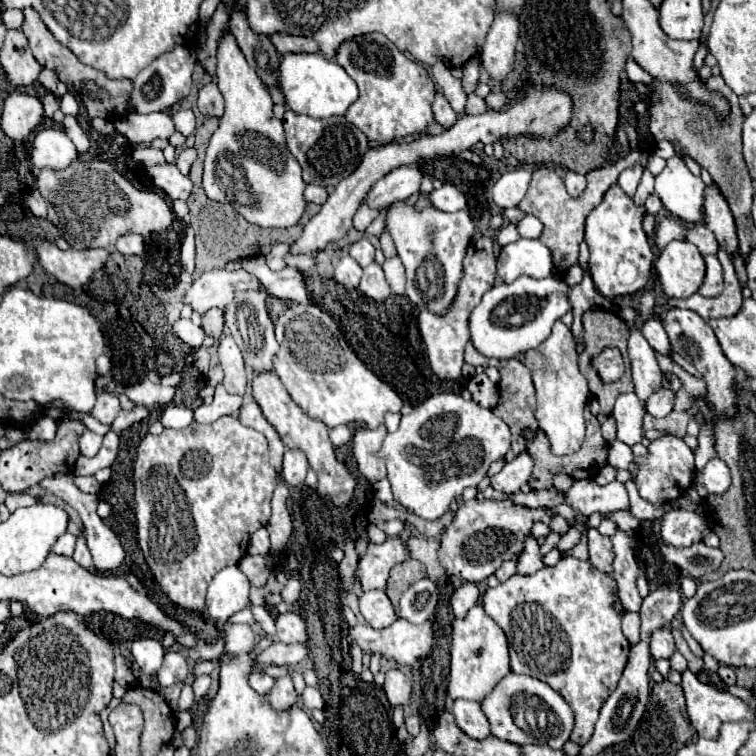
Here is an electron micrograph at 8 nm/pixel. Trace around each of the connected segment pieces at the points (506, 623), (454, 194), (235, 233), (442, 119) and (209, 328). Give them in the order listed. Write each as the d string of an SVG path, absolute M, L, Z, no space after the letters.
M566 556L556 566L542 568L532 576L514 574L496 588L488 588L482 596L486 614L504 630L510 646L510 668L516 674L538 678L552 686L574 710L576 726L572 742L586 744L594 732L598 712L606 698L616 690L628 660L630 644L620 630L622 612L616 610L616 580L596 570L590 562Z
M448 182L442 184L440 188L436 188L430 194L430 198L432 198L432 204L442 212L458 212L458 210L466 208L464 194L458 188L454 188L452 184L448 184Z
M206 118L206 122L194 134L194 146L198 150L198 158L190 170L190 180L194 182L194 190L192 190L192 198L188 198L188 206L190 206L190 224L196 228L196 272L198 274L206 272L206 270L214 270L214 268L224 268L226 262L236 260L236 258L262 254L262 248L260 248L262 246L262 228L246 222L230 204L212 202L204 194L202 162L204 162L208 140L218 126L220 126L220 118Z
M438 92L436 98L434 98L434 104L432 104L432 110L434 110L434 116L436 116L436 122L450 128L456 120L458 120L458 114L452 110L452 106L448 104L448 100Z
M212 308L204 314L204 320L202 320L202 326L206 330L208 336L212 338L220 338L222 336L222 326L224 326L224 314L220 308Z

